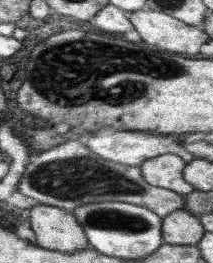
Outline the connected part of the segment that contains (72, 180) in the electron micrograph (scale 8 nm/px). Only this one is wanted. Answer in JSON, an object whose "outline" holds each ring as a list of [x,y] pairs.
{"outline":[[[71,137],[58,146],[53,146],[49,151],[39,153],[29,165],[27,171],[22,173],[18,183],[18,191],[36,199],[38,203],[71,212],[80,205],[97,203],[97,201],[119,201],[140,205],[154,211],[159,217],[164,218],[172,211],[181,210],[184,206],[184,195],[169,189],[153,186],[143,179],[140,167],[133,167],[114,163],[97,156],[88,146],[79,142],[76,137]]]}

